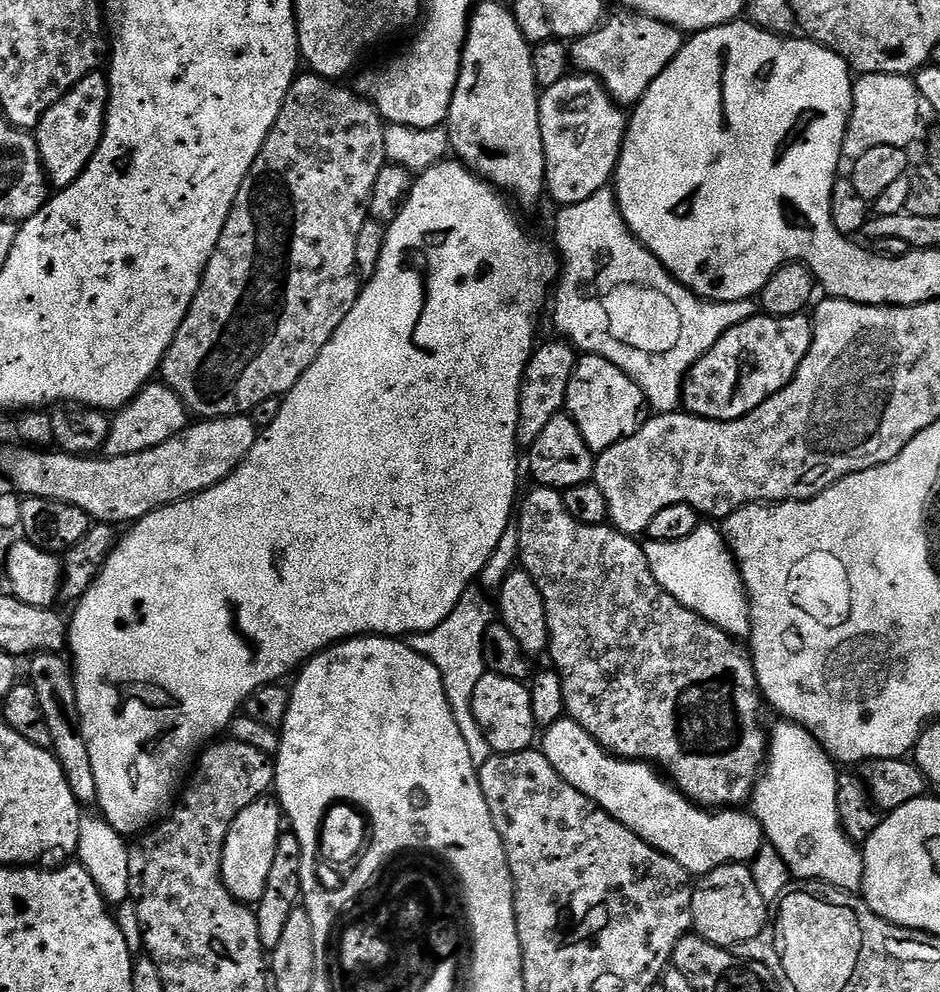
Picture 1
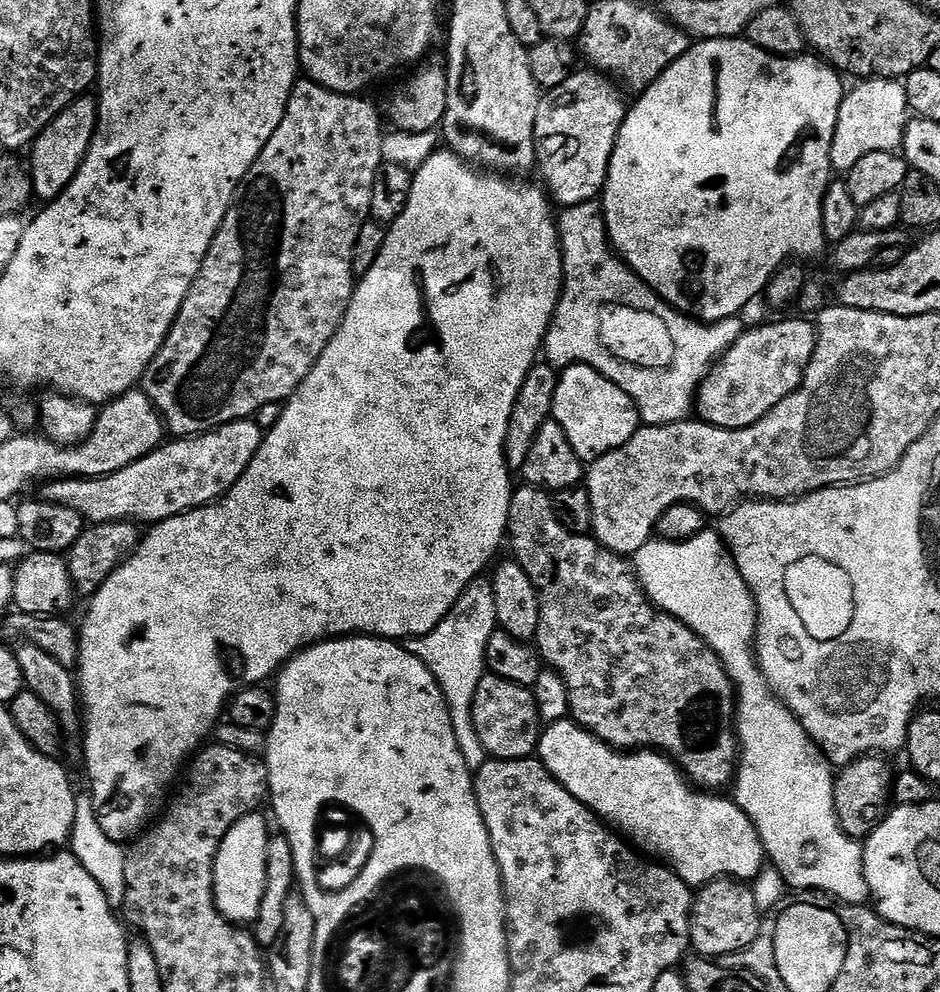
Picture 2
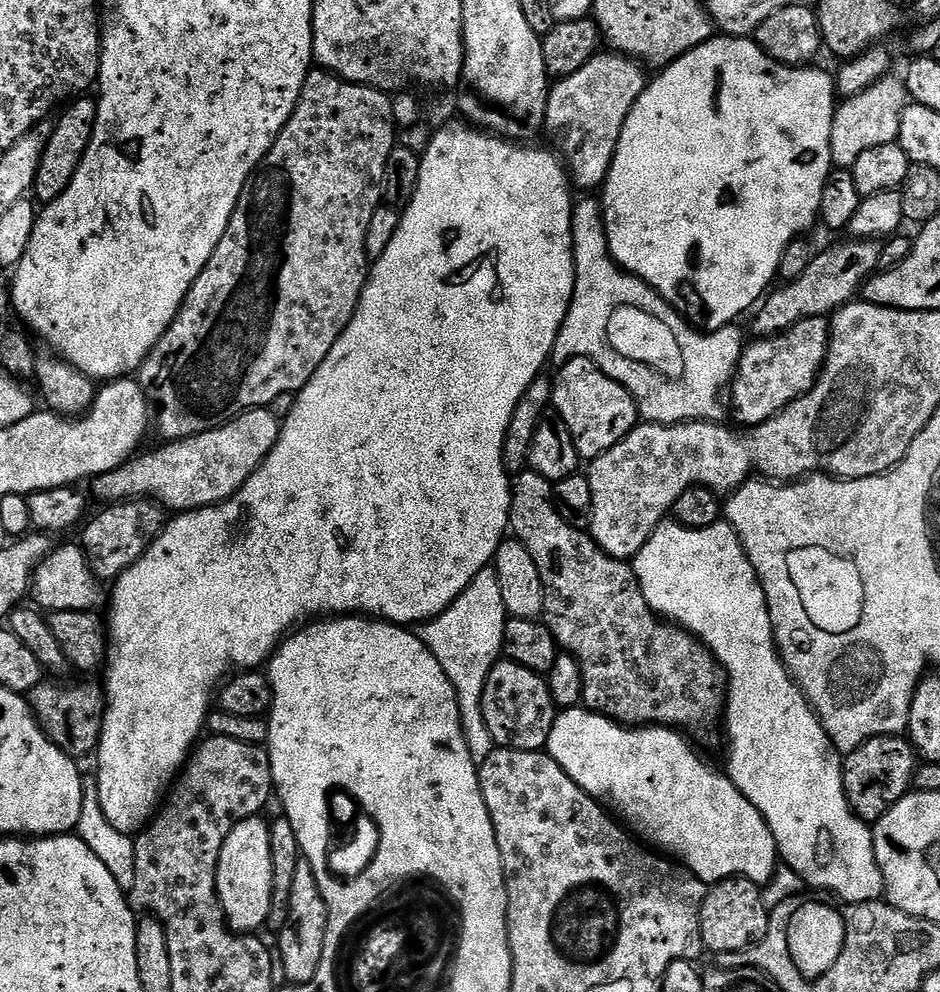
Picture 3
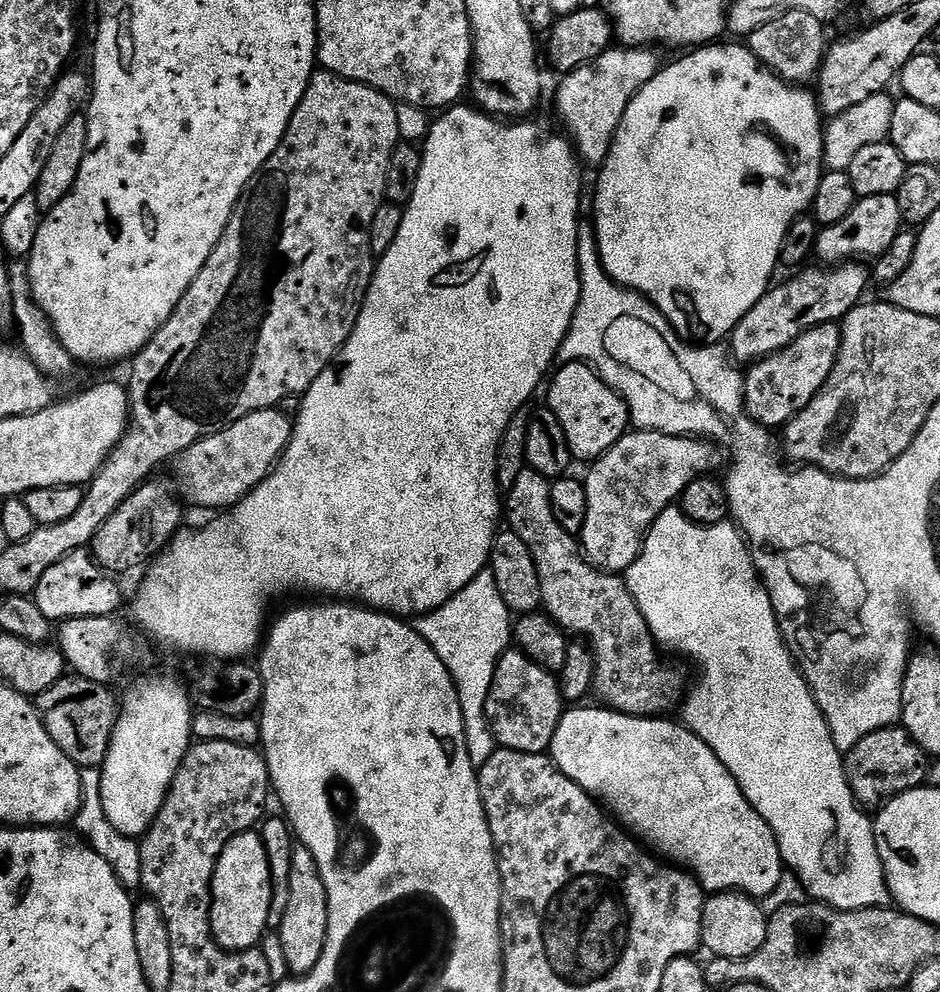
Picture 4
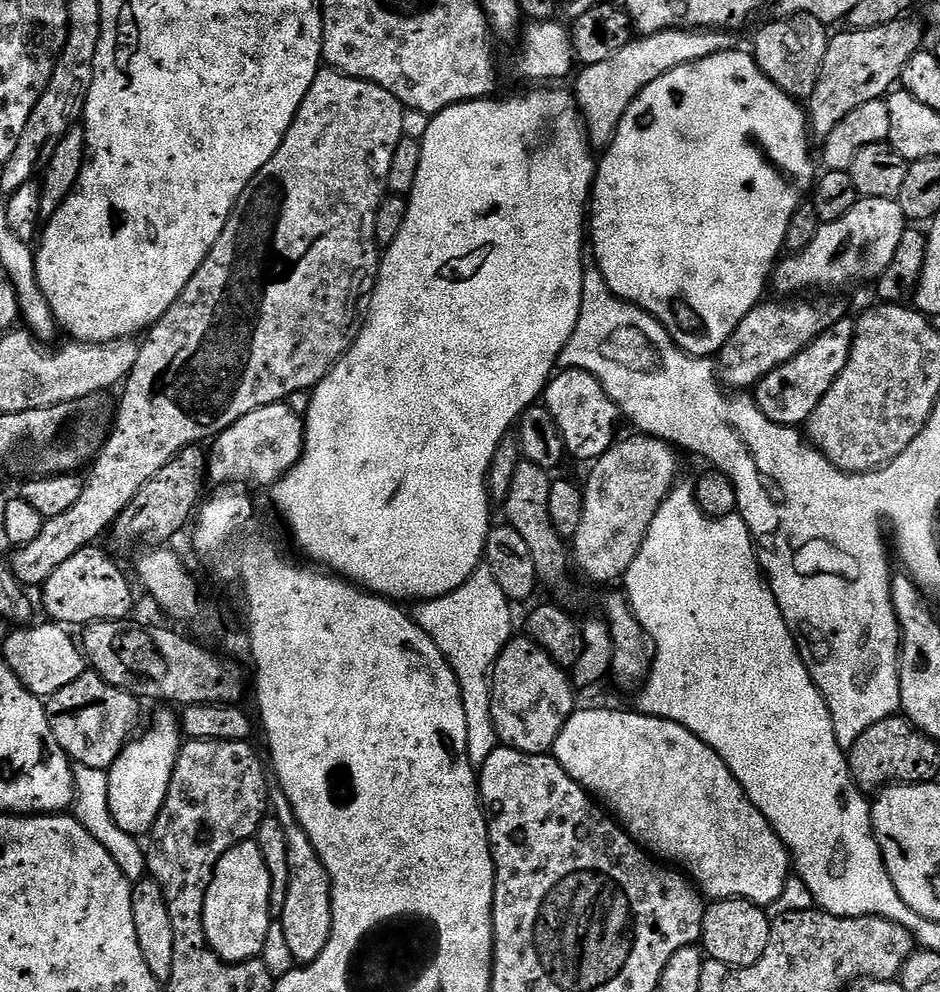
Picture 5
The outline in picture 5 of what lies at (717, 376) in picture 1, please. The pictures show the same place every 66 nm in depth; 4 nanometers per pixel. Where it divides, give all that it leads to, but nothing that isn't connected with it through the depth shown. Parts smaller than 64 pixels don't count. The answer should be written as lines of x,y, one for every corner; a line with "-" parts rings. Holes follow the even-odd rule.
851,319
834,322
834,326
830,326
818,339
810,342
806,350
790,358
790,362
770,370
770,374
766,374
766,378
762,378
754,389
754,399
760,412
775,424
807,425
810,414
814,414
818,402
822,402
826,390
830,390
838,374
842,374
850,358
855,333
856,325

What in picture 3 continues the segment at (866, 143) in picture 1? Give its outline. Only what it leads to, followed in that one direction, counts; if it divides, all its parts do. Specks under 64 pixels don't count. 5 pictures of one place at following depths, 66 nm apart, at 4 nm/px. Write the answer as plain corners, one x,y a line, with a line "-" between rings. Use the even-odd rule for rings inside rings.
885,76
883,80
862,90
857,96
847,97
837,107
830,138
832,163
837,169
851,169
853,162
862,154
866,154
866,150
874,150
874,146
886,146
899,141
902,114
908,109
910,101
903,79
896,77
895,80
894,76

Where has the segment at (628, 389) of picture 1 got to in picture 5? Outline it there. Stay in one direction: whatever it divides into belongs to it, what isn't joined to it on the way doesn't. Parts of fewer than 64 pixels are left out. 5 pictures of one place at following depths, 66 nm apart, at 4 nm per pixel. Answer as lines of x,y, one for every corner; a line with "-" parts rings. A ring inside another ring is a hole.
577,368
557,371
548,381
542,397
543,407
548,409
564,439
569,457
595,462
617,443
616,423
621,423
622,413
618,405
602,390
602,386
589,372

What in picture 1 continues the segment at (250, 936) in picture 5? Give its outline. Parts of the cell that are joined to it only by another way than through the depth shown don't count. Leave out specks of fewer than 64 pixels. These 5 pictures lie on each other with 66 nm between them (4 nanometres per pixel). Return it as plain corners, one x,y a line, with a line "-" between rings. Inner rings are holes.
275,799
255,800
246,810
234,818
230,834
226,834
222,854
222,878
226,890
242,904
255,905
266,890
266,878
270,878
270,865
274,862
274,850
282,835
282,809

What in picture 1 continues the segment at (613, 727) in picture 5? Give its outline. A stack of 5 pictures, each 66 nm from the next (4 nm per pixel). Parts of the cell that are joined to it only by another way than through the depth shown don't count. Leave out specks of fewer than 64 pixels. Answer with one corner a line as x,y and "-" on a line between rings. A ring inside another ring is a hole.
567,718
554,722
554,726
543,729
542,744
543,740
544,757
548,759
550,766
554,766
554,770
558,770
563,780
570,782
574,790
585,794
652,848
674,858
689,875
699,878
714,871
718,866
730,863
749,863
764,843
763,828
759,820
751,813
747,811
744,813
744,810
736,808
721,809
715,812
701,808
688,797
681,795
679,789
676,789
665,777
660,778
655,773
657,771
645,761
622,760
605,752
604,747
589,732
582,730
582,726
578,726
578,722

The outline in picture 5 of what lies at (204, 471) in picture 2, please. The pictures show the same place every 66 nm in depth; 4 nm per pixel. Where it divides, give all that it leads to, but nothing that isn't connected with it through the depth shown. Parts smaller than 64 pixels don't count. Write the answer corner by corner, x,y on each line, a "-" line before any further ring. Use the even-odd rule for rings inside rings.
286,402
250,410
234,426
218,433
207,449
207,479
216,486
248,486
271,489
300,460
304,449
304,417
294,414

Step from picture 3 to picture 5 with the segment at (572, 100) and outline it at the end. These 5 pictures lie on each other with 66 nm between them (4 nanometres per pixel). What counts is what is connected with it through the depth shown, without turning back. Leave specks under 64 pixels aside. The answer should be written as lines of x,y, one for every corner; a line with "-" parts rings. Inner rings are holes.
671,28
658,34
634,38
629,44
622,46
622,50
618,50
618,54
606,58
606,62
587,65
583,69
584,73
580,77
578,77
579,75
575,77
575,80
577,80
576,88
574,87
574,95
576,97
576,107
580,109
580,114
593,149
603,150
608,147
609,142
612,141
614,134
618,130
618,122
622,122
622,114
626,114
630,102
634,102
634,98
646,86
650,86
650,82
662,78
662,74
670,74
670,70
674,70
678,66
686,66
690,62
698,62
702,58
708,58
710,54
722,54
723,52
733,51
737,44
735,38
731,35
735,36
728,30

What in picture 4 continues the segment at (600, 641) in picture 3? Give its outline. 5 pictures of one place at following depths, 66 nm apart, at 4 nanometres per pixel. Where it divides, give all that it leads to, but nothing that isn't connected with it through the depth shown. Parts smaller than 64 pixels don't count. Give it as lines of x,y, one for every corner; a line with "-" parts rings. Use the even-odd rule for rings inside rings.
524,467
518,474
514,486
506,492
506,524
530,550
538,570
540,583
540,599
543,611
547,612
565,632
576,638
583,638
592,649
596,660
592,687
595,695
600,695
599,703
614,712
625,712
627,716
663,717
672,707
681,703
686,692
684,680
676,668
667,668
660,661
661,649
652,637
650,626
638,606
638,602
630,594
627,579
623,575
605,572
587,559
573,533
562,530
558,526
558,518
554,518
554,510
550,506
546,478
529,467

